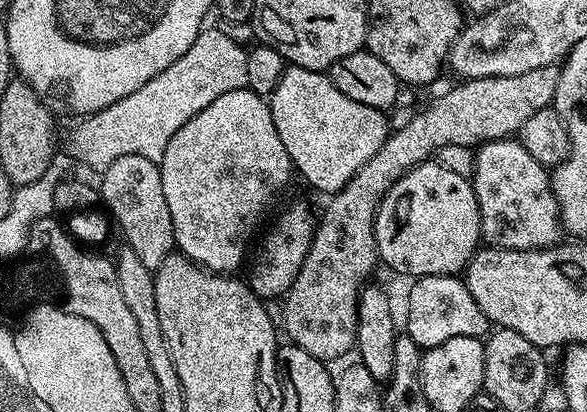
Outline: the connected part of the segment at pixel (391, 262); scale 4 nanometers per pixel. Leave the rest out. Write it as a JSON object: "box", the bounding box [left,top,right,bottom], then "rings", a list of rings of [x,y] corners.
{"box":[376,162,482,278],"rings":[[[429,162],[427,164],[419,164],[414,170],[410,170],[402,178],[398,178],[398,182],[394,182],[394,186],[384,196],[384,201],[376,210],[376,255],[388,268],[393,268],[396,272],[401,272],[407,278],[415,278],[418,276],[455,276],[463,273],[472,260],[473,254],[478,251],[482,244],[480,234],[480,215],[478,214],[478,198],[472,189],[472,181],[461,178],[458,174],[453,174],[451,170],[446,170],[446,166]]]}

